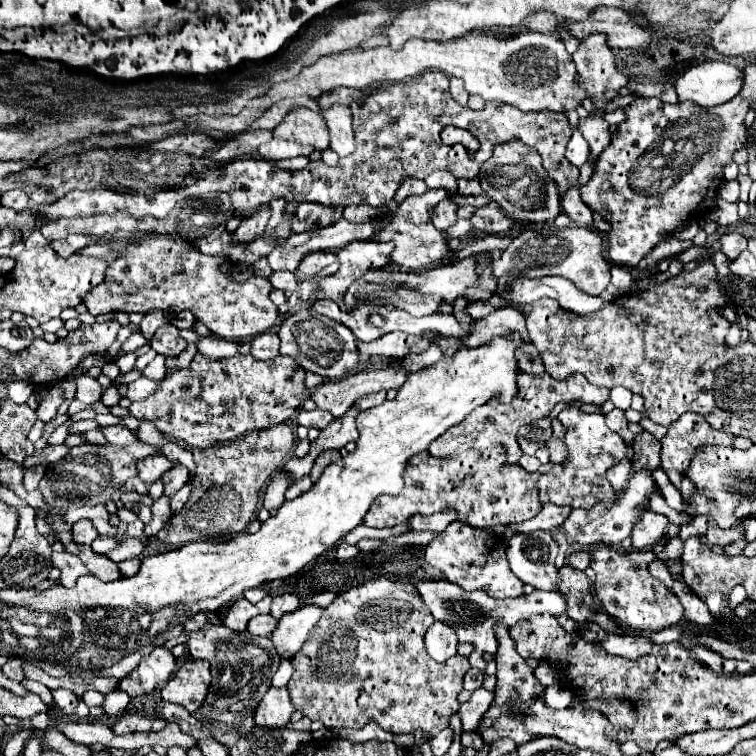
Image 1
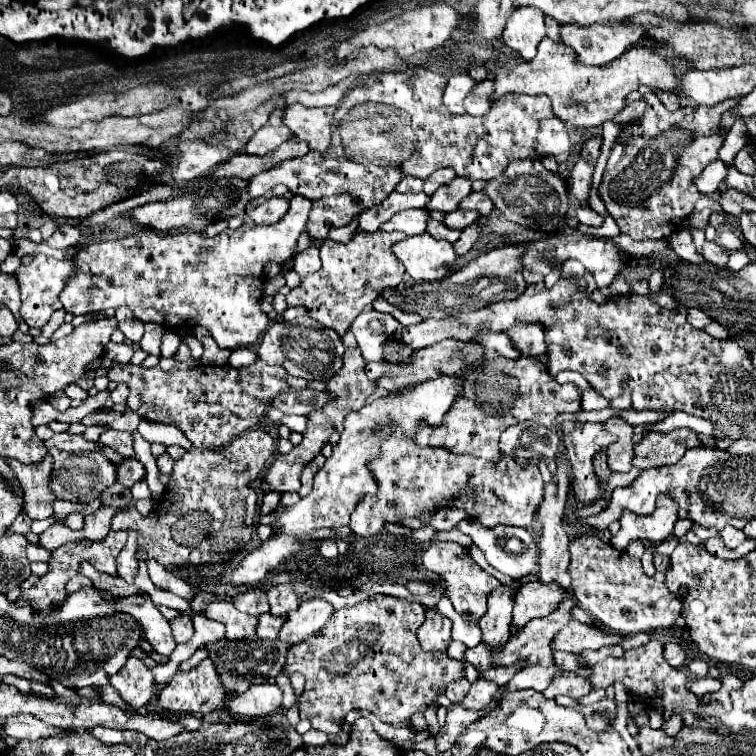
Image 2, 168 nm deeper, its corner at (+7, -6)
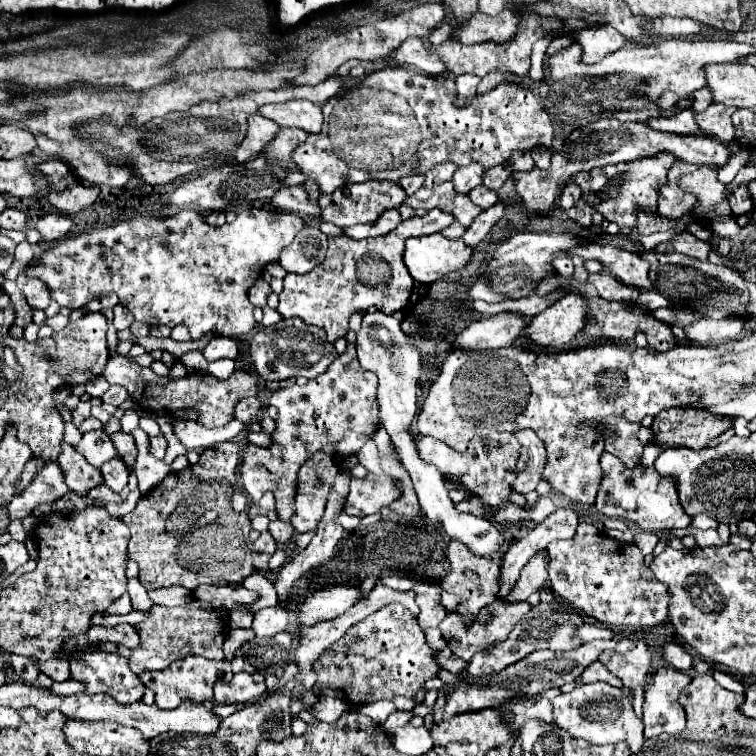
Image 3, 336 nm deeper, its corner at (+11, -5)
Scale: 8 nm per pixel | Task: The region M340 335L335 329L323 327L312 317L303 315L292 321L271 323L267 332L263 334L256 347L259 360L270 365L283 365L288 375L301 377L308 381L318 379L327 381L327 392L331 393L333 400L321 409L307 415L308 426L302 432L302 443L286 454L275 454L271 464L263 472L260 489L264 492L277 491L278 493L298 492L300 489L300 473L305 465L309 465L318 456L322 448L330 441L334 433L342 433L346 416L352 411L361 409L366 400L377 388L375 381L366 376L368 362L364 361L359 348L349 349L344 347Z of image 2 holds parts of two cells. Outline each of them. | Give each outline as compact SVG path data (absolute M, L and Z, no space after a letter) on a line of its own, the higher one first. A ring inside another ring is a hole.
M303 315L292 321L271 323L267 332L263 334L256 347L259 360L270 365L283 365L288 375L301 377L308 381L328 381L332 379L343 365L343 356L346 352L340 335L335 329L323 327L322 324L312 317Z
M359 348L346 349L343 356L343 365L340 371L327 381L327 392L331 393L333 400L324 405L321 409L316 409L315 412L307 415L308 426L302 432L302 443L297 447L292 447L292 450L286 454L275 454L271 464L263 472L260 489L264 492L277 491L278 493L298 492L300 489L300 473L304 470L305 465L309 465L313 459L318 456L322 448L330 441L330 437L334 433L342 433L344 429L344 421L346 416L352 411L361 409L366 400L374 393L377 388L375 381L368 379L366 376L366 367L368 362L364 361Z

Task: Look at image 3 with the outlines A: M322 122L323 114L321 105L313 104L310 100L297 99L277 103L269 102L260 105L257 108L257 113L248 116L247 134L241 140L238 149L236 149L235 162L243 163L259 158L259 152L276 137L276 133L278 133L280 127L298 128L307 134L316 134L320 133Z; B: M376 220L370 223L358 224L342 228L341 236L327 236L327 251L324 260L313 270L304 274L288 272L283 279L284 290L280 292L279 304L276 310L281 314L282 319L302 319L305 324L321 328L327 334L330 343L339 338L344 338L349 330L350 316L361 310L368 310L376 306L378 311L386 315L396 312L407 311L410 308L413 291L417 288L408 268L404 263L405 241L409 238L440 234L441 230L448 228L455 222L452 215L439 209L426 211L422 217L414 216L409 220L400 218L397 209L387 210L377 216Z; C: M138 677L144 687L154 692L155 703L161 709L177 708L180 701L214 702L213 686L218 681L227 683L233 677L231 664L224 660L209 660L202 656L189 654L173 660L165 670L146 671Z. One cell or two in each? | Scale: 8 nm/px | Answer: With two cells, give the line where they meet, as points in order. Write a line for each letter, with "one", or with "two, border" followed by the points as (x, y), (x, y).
A: two, border (257, 113), (272, 119), (280, 126)
B: two, border (402, 220), (382, 235), (359, 239), (343, 235)
C: one

